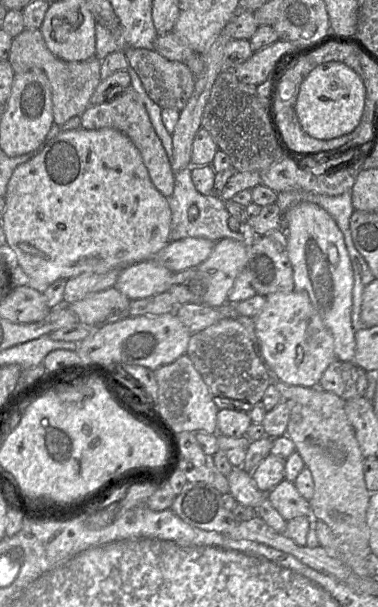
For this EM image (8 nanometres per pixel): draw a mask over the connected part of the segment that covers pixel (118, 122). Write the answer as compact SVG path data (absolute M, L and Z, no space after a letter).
M128 88L108 102L89 105L81 115L81 127L86 130L113 128L127 135L139 150L154 186L166 198L172 195L175 173L161 140L152 126L146 107L135 90Z

